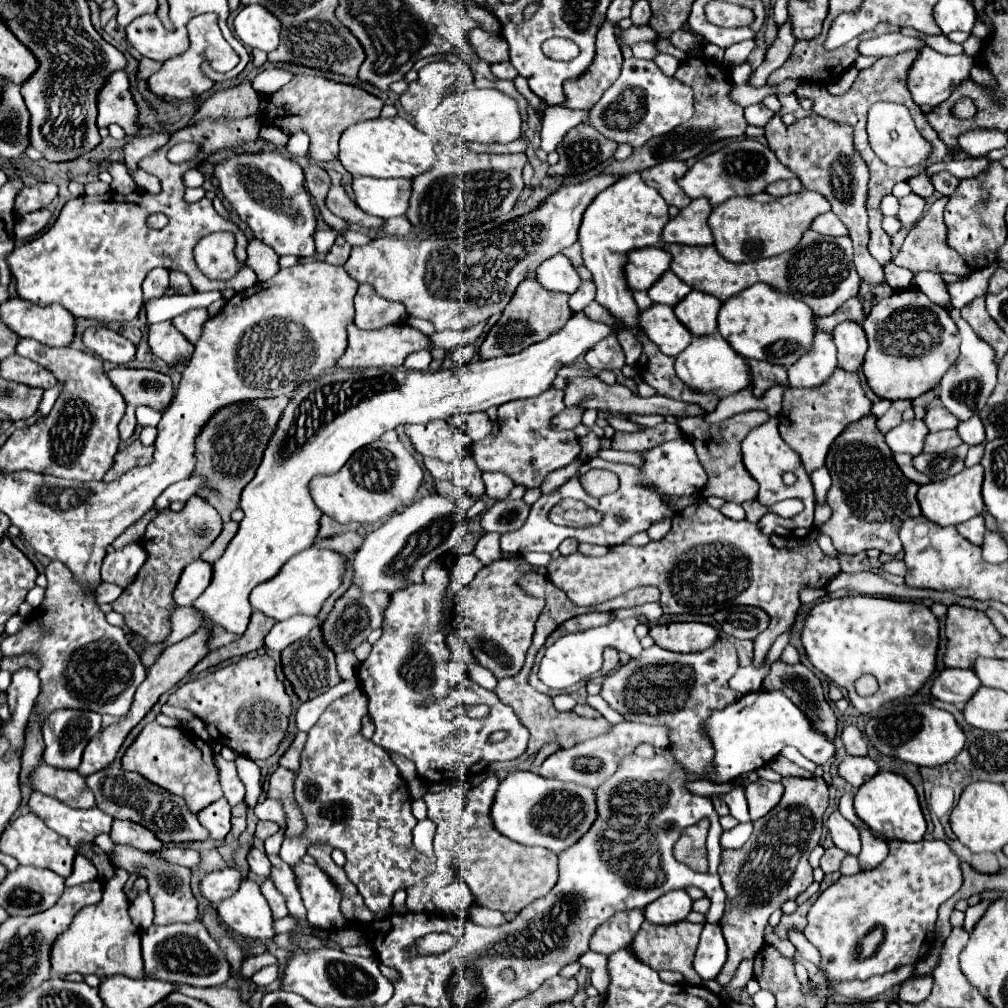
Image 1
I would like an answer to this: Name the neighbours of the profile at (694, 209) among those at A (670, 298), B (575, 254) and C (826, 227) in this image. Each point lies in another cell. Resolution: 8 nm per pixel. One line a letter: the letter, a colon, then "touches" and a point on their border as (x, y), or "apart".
A: apart
B: apart
C: apart

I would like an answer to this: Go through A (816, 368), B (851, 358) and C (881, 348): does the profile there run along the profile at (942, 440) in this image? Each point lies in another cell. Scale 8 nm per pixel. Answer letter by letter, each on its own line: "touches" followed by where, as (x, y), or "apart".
A: apart
B: apart
C: apart

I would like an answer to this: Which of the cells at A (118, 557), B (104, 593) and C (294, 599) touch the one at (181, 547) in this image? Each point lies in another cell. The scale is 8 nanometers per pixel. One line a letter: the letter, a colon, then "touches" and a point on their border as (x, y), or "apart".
A: touches (141, 564)
B: touches (119, 596)
C: apart

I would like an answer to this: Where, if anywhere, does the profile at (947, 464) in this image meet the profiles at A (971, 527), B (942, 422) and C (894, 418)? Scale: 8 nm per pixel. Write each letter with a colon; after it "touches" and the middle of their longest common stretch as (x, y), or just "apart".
A: apart
B: apart
C: apart

